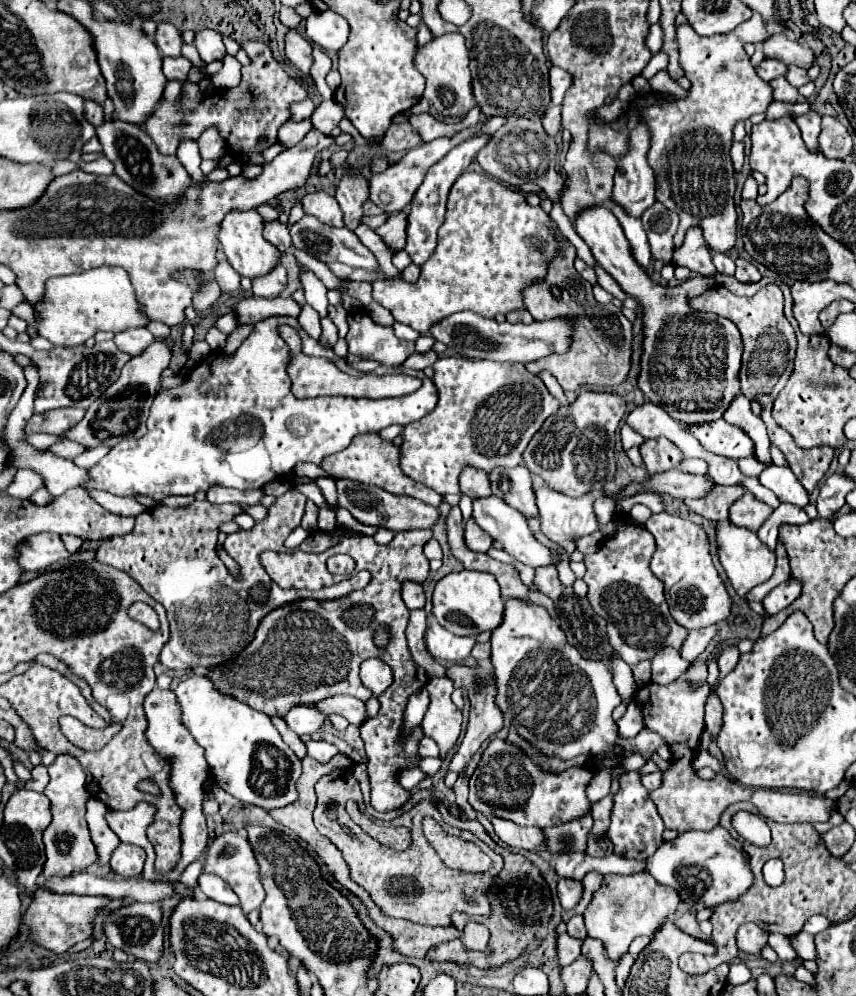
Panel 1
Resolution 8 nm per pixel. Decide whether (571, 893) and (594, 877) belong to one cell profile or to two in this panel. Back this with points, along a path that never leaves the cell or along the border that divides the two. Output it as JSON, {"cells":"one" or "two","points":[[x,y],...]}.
{"cells":"two","points":[[565,911],[573,910],[573,908],[576,908],[579,905],[579,902],[581,902],[584,890],[583,881]]}

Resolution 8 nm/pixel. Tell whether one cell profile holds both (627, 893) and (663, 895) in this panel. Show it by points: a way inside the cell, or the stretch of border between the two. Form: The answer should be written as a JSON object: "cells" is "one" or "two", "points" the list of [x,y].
{"cells":"one","points":[[658,899]]}

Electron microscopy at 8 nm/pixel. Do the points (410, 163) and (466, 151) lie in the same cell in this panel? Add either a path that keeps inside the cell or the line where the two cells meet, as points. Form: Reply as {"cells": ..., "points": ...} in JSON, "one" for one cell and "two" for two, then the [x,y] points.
{"cells":"two","points":[[408,209],[417,188],[423,183],[431,166],[442,160],[455,146],[472,137]]}

